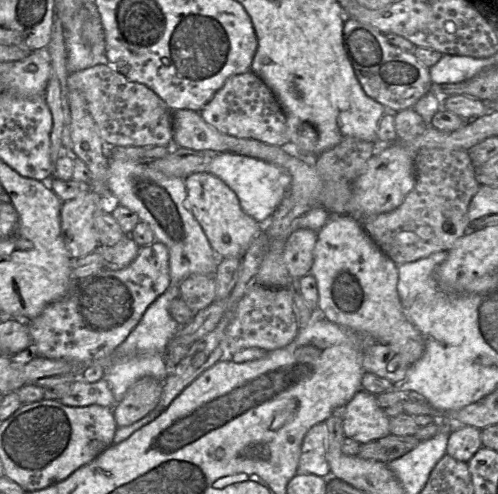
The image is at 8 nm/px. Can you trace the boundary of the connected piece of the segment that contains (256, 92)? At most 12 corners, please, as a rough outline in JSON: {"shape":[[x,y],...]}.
{"shape":[[252,70],[199,113],[224,135],[289,145],[283,108]]}

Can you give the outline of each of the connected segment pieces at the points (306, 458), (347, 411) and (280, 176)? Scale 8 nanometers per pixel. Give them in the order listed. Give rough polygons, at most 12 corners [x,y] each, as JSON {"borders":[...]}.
{"borders":[[[326,425],[306,433],[298,472],[329,478]],[[359,390],[344,406],[343,431],[360,444],[390,434],[377,395]],[[219,153],[205,170],[265,225],[290,184],[279,166]]]}

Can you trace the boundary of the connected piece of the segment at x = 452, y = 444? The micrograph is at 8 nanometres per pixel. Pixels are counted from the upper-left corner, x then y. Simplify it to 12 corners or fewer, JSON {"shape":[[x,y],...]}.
{"shape":[[453,427],[446,454],[467,463],[481,447],[481,430]]}

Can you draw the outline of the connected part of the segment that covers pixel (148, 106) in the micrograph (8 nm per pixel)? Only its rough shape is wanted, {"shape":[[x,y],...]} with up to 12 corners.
{"shape":[[106,63],[69,73],[106,147],[174,146],[172,110]]}

